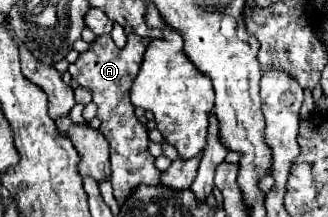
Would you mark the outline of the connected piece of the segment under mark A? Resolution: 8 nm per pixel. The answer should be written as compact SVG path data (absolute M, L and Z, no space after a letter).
M128 33L128 43L120 49L110 35L100 35L96 41L90 43L90 47L80 53L78 61L70 65L72 79L78 81L78 85L86 87L92 93L92 101L98 105L98 119L102 121L100 131L104 133L108 145L110 145L110 163L112 163L112 187L114 197L122 201L136 185L158 185L160 183L160 171L154 165L154 157L148 151L148 129L144 123L138 121L134 115L134 105L130 103L130 87L140 71L140 63L144 57L144 49L148 45L148 39Z

